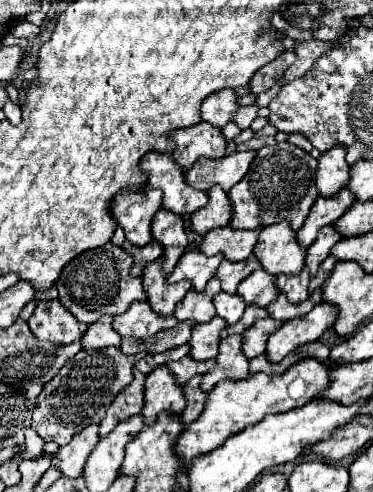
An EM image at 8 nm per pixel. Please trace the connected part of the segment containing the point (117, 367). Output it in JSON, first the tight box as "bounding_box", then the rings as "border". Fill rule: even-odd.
{"bounding_box":[32,347,147,447],"border":[[[118,347],[76,353],[76,359],[70,359],[58,371],[58,375],[42,387],[42,395],[38,395],[38,403],[32,411],[32,427],[36,433],[44,441],[54,441],[62,447],[72,435],[76,435],[76,431],[82,431],[86,425],[100,423],[104,419],[106,407],[134,379],[132,367],[144,355],[147,353],[128,357]]]}

